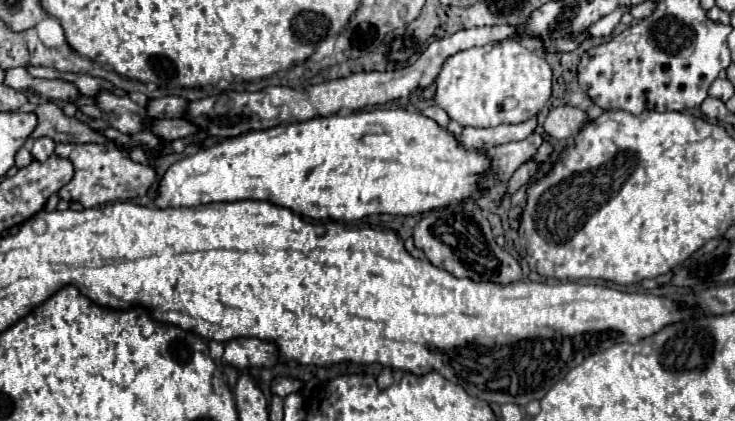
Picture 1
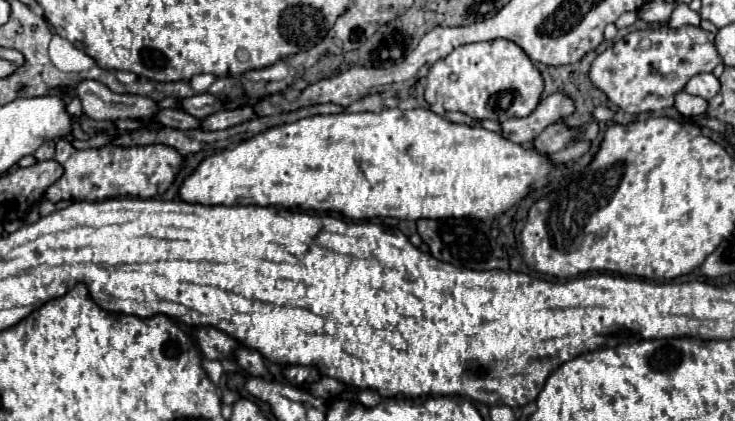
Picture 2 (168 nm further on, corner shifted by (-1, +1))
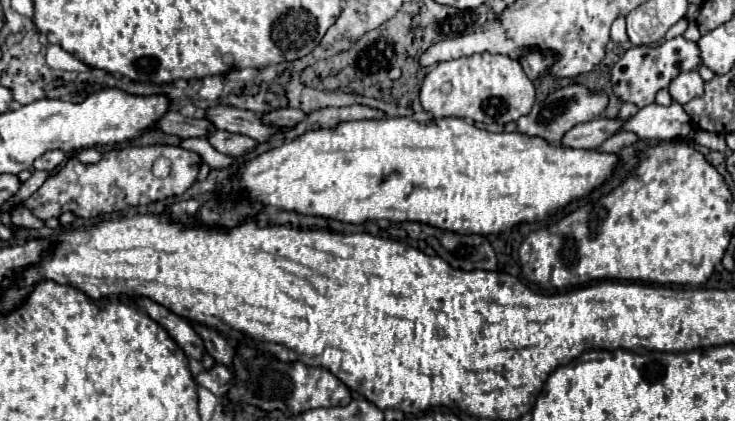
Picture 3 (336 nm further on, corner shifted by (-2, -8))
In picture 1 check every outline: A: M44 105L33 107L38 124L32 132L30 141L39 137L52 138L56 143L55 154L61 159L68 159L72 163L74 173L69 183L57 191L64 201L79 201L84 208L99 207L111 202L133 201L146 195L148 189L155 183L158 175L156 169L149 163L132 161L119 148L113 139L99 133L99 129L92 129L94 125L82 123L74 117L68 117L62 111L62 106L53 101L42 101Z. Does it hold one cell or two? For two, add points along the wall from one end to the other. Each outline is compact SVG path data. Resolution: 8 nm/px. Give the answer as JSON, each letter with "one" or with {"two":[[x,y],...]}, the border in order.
{"A":{"two":[[112,142],[102,144],[95,142],[56,143]]}}

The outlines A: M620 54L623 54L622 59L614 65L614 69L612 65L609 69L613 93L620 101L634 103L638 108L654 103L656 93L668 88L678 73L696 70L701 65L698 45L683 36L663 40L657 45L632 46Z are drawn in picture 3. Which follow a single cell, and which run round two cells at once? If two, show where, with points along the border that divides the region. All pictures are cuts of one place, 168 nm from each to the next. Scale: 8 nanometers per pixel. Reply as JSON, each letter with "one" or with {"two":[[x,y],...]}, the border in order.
{"A":"one"}

